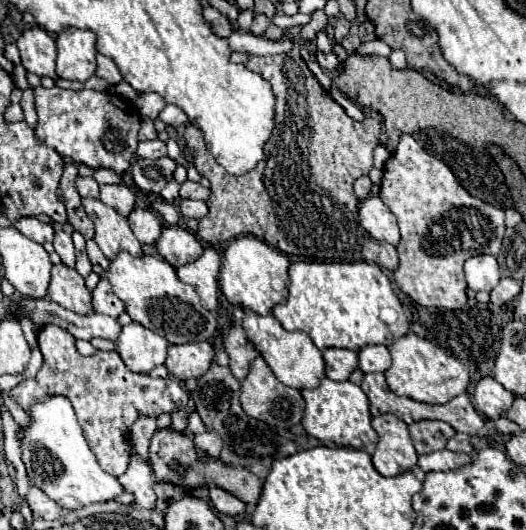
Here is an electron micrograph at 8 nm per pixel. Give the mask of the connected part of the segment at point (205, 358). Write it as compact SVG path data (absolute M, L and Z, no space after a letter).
M187 343L187 345L171 345L167 353L165 367L169 375L187 381L199 379L207 373L213 361L213 347L209 343Z

